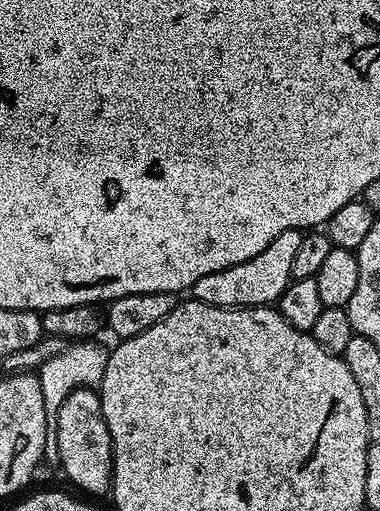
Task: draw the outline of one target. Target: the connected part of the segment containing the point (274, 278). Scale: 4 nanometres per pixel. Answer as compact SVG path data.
M300 229L285 230L285 234L277 234L257 258L249 258L249 262L237 262L237 266L229 266L225 270L217 270L217 274L205 274L205 278L197 278L190 288L192 297L209 306L218 308L258 308L271 306L291 284L293 262L297 259L297 250L301 250L304 233Z

